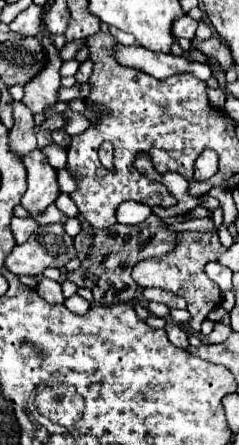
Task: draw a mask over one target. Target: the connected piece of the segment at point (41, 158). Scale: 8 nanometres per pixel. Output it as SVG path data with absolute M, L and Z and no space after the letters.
M41 150L29 152L23 162L27 166L29 188L21 198L21 206L29 212L29 216L37 216L59 196L57 170L53 170Z

